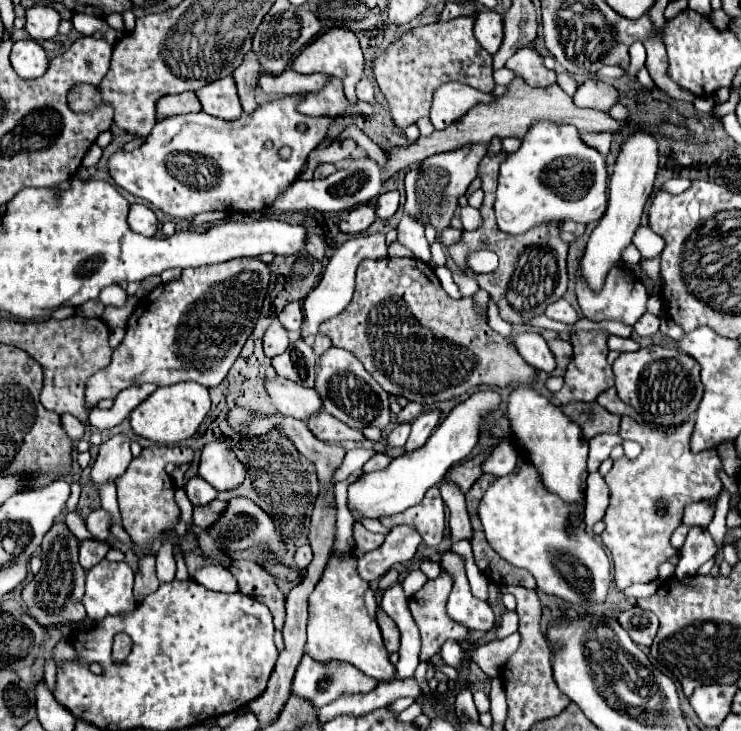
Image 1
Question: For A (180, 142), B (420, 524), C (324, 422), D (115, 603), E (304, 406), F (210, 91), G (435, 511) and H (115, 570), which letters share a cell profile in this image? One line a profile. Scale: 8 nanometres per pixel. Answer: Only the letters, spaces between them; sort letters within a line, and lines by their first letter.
A
B G
C
D H
E
F

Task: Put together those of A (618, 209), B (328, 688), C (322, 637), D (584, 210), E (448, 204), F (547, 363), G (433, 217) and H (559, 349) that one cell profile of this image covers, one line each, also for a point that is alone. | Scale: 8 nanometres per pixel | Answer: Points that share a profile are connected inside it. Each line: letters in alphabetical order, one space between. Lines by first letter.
A
B
C
D
E G
F
H

